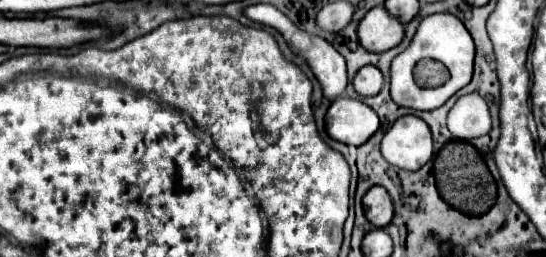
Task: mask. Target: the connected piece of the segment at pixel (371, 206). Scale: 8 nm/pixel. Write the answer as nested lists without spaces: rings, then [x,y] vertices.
[[[372,187],[364,195],[364,213],[374,227],[386,227],[394,217],[394,205],[384,187]]]

